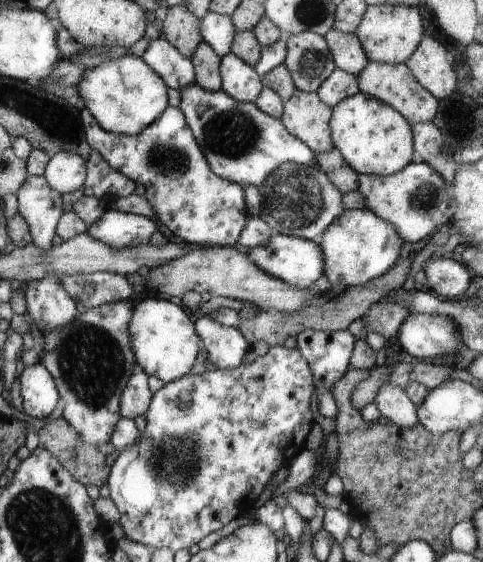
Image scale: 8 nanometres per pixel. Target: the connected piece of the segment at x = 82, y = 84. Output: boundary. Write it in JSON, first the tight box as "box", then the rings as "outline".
{"box":[76,55,169,135],"outline":[[[124,55],[86,69],[77,82],[76,90],[84,106],[102,130],[123,135],[140,134],[169,105],[168,87],[164,79],[145,62],[133,55]]]}

